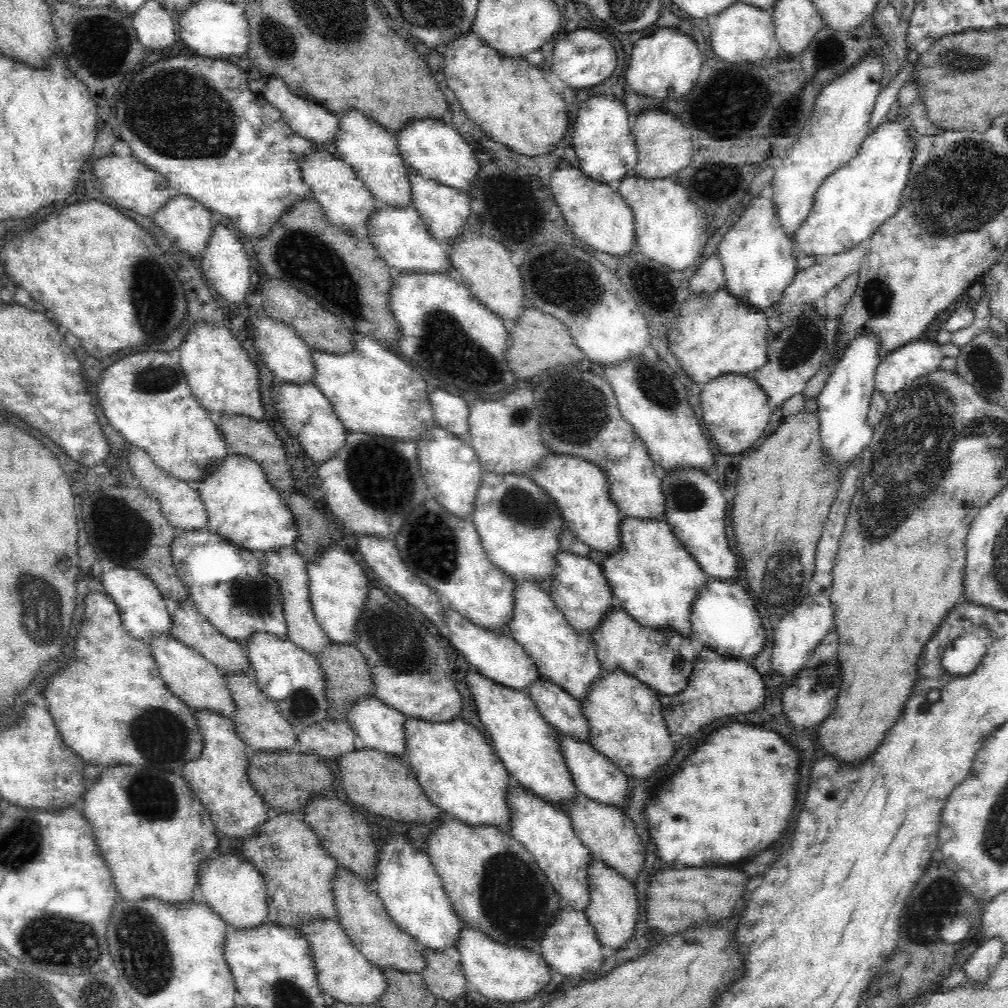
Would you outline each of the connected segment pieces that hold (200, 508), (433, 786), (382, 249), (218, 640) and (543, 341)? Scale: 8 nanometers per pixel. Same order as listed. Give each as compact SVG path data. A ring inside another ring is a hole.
M128 446L128 466L138 486L142 487L160 507L162 514L174 528L204 528L207 526L207 512L202 500L198 496L194 485L172 477L161 468L158 468L151 456L140 447Z
M461 716L447 721L406 717L403 737L403 756L432 804L448 817L458 818L469 825L496 825L502 830L509 828L504 798L509 774L476 727L466 723Z
M378 203L365 220L366 238L392 271L424 271L424 273L446 273L453 270L447 264L445 246L436 242L428 233L428 227L415 207Z
M191 601L169 604L169 618L172 621L170 635L180 641L184 641L189 647L196 649L206 660L214 664L221 673L235 673L246 671L249 666L247 656L242 645L221 634L208 620L206 620Z
M522 308L519 317L510 322L507 327L507 341L503 352L508 364L508 370L518 378L524 380L528 376L540 374L544 368L558 364L574 364L574 360L586 362L584 354L576 346L568 329L554 315L542 310Z

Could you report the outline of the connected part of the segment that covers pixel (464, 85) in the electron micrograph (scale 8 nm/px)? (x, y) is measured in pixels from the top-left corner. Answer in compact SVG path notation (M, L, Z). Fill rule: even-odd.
M473 31L460 36L442 54L448 88L460 102L464 112L494 142L506 144L516 154L534 158L555 152L568 130L568 105L546 82L543 70L534 68L525 58L499 58L483 45Z

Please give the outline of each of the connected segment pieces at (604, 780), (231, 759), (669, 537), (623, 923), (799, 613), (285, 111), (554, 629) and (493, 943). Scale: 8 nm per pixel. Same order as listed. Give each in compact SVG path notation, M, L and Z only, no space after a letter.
M558 733L557 747L576 790L602 804L625 809L631 797L630 784L628 784L629 776L626 776L609 758L596 752L586 741Z
M208 709L194 710L193 717L199 726L199 731L203 738L203 747L201 748L200 756L197 756L191 761L184 761L180 774L189 784L193 795L205 806L216 832L230 839L244 838L258 825L264 826L264 822L269 818L271 812L266 803L263 802L261 795L250 784L249 778L247 777L245 764L247 763L249 751L235 733L230 718Z
M624 517L619 522L617 549L594 558L610 587L612 598L624 612L647 628L674 628L691 636L689 608L708 578L696 560L660 517Z
M591 854L590 860L585 866L585 874L587 874L588 896L583 911L596 933L602 956L606 958L614 954L616 948L622 948L632 938L640 904L636 897L634 883L624 877L616 868L610 867Z
M829 590L810 592L807 600L799 608L792 610L776 623L774 628L774 646L770 654L770 668L786 678L788 682L796 680L796 676L805 668L811 654L822 640L833 630L833 610L830 607Z
M264 78L260 95L272 104L292 130L321 147L333 142L338 115L329 112L320 102L306 100L292 93L283 78Z
M514 582L514 603L509 620L507 631L532 659L539 676L560 685L577 701L584 700L589 684L602 672L601 663L587 634L572 628L540 582Z
M464 922L459 928L455 947L460 960L459 967L465 978L466 990L477 991L488 999L504 1003L528 1002L534 1000L538 996L536 994L548 982L549 966L538 950L532 952L528 948L500 943L488 933L472 928Z

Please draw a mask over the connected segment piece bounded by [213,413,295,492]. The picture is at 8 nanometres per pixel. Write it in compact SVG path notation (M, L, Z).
M230 413L216 414L213 417L217 431L223 437L230 452L233 454L240 453L255 460L267 481L277 490L288 492L288 490L295 488L295 480L290 472L291 467L287 462L284 445L266 423L266 420L258 421L246 415L230 415Z

